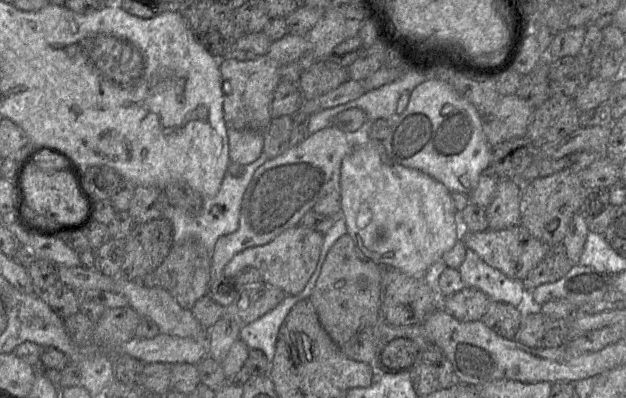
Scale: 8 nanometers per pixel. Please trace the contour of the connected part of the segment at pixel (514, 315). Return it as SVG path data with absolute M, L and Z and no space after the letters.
M492 302L481 321L498 335L514 340L524 313L525 309L504 302Z

